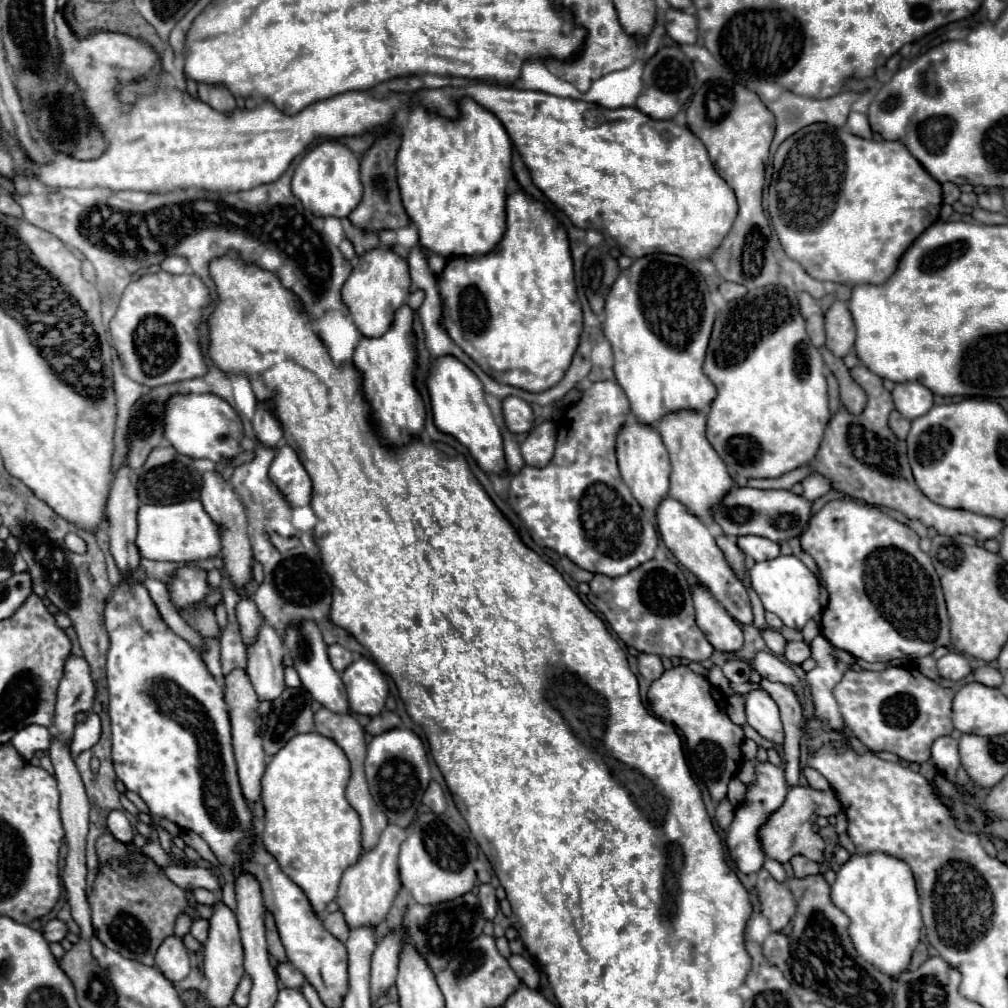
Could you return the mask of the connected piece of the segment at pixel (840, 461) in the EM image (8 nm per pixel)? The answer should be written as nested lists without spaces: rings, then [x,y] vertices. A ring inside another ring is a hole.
[[[857,366],[851,370],[855,380],[871,380],[871,394],[869,394],[869,408],[865,408],[863,414],[855,416],[847,412],[843,406],[831,416],[827,428],[825,428],[825,438],[819,446],[817,456],[811,460],[813,474],[819,474],[831,482],[831,488],[851,496],[865,500],[875,506],[885,506],[897,512],[903,512],[911,520],[919,520],[925,526],[933,526],[939,534],[945,536],[955,536],[955,534],[969,534],[973,536],[979,544],[997,538],[1001,528],[1005,526],[997,518],[989,516],[979,516],[967,510],[951,510],[945,506],[939,506],[931,502],[915,484],[909,460],[907,460],[907,444],[905,440],[893,436],[893,430],[889,428],[889,414],[895,408],[891,392],[885,390],[883,380],[869,372],[865,366]]]

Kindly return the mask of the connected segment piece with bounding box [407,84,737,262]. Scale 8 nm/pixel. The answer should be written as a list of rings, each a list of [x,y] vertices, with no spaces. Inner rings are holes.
[[[477,84],[477,86],[467,86],[467,88],[439,88],[439,90],[425,90],[417,96],[409,96],[407,98],[407,106],[411,104],[423,104],[427,106],[431,112],[439,112],[439,114],[445,114],[447,118],[455,118],[457,116],[457,100],[463,98],[463,96],[469,96],[473,100],[477,100],[483,108],[495,112],[495,116],[503,122],[505,130],[509,128],[509,138],[513,140],[515,148],[519,150],[521,158],[525,154],[525,164],[531,172],[531,178],[533,178],[533,184],[537,188],[543,190],[543,194],[553,202],[557,204],[557,208],[561,208],[577,228],[583,228],[583,230],[597,230],[601,232],[605,238],[607,238],[607,244],[609,246],[615,246],[619,248],[625,256],[637,260],[641,256],[647,256],[647,254],[653,254],[653,252],[663,252],[663,254],[675,254],[675,256],[685,256],[687,260],[709,260],[713,256],[713,252],[719,248],[721,240],[731,232],[733,228],[733,220],[737,218],[737,198],[735,198],[735,192],[729,188],[729,184],[725,184],[725,180],[721,180],[721,176],[717,176],[707,152],[705,152],[705,146],[701,144],[701,140],[697,140],[697,136],[693,136],[693,132],[687,128],[687,126],[679,126],[675,124],[673,120],[653,120],[649,116],[645,116],[641,110],[637,108],[617,108],[617,110],[607,110],[607,108],[601,108],[599,104],[589,104],[589,102],[583,102],[583,100],[573,100],[573,98],[559,98],[559,96],[551,96],[551,94],[545,94],[545,92],[531,92],[531,90],[517,90],[517,88],[501,88],[497,84]]]

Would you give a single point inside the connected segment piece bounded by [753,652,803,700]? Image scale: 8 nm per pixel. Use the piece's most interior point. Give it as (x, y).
(768, 665)

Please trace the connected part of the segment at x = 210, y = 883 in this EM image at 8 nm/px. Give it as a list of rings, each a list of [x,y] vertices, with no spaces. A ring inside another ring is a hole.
[[[161,866],[161,872],[179,888],[183,890],[195,890],[195,888],[207,888],[211,892],[219,892],[219,880],[217,876],[199,866]]]

